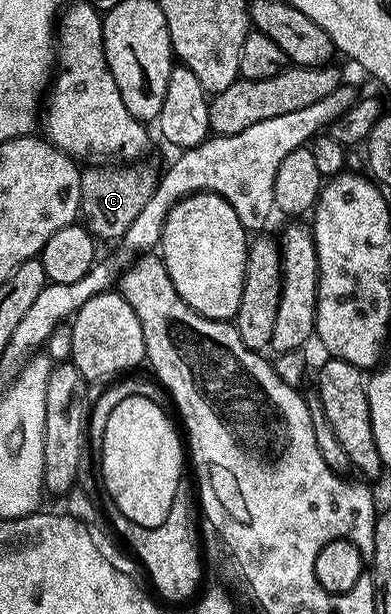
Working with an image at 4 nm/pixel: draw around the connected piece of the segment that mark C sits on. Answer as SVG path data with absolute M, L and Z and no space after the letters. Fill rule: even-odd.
M137 160L132 164L121 164L114 170L104 170L104 165L93 164L81 171L81 213L83 225L86 230L97 240L102 238L113 238L120 240L135 224L135 216L139 216L140 210L145 207L147 200L157 187L159 170L148 166L148 161Z

